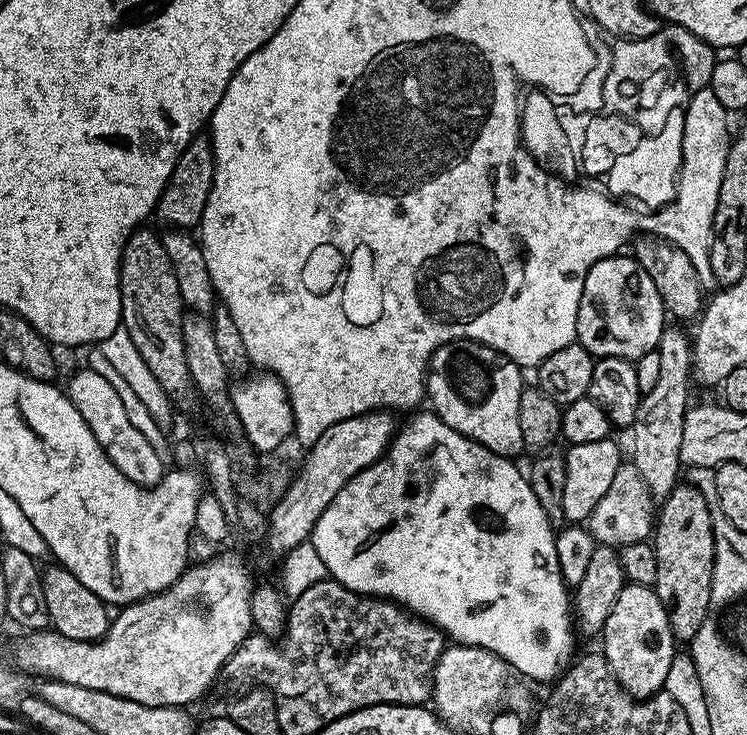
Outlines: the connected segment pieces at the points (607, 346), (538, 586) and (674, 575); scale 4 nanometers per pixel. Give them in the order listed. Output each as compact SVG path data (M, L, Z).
M632 254L607 256L594 266L586 269L582 298L576 302L576 340L593 358L609 356L610 358L626 358L633 362L647 352L655 352L666 327L664 303L654 286L653 279L642 268Z
M417 411L412 414L417 416L410 417L405 424L403 421L393 436L392 443L388 445L386 455L377 464L372 464L354 478L350 478L350 482L346 482L346 486L338 490L334 502L330 502L322 518L318 518L310 541L317 548L322 562L328 567L328 576L342 586L360 592L364 596L378 596L391 600L392 603L419 616L421 620L436 625L445 637L451 638L455 643L478 646L498 654L519 675L521 672L532 680L555 681L568 668L574 656L574 651L572 652L574 608L570 603L570 588L564 583L560 569L554 525L542 510L538 498L534 498L534 490L527 475L523 471L519 472L509 457L486 450L486 446L466 438L466 434L458 434L458 430L446 426L446 422L442 422L442 418L436 415L435 411L427 411Z
M690 482L677 483L676 489L663 499L664 504L659 505L658 515L654 520L654 547L658 554L658 578L656 579L656 593L658 598L662 602L662 606L666 610L668 615L668 621L670 622L670 630L672 631L673 637L677 641L684 640L684 642L690 642L698 634L698 630L702 630L702 626L709 623L710 616L708 616L708 607L714 604L712 598L712 567L716 564L716 547L714 546L714 530L712 529L712 519L710 518L710 510L708 509L708 503L706 498L702 495L697 488Z

